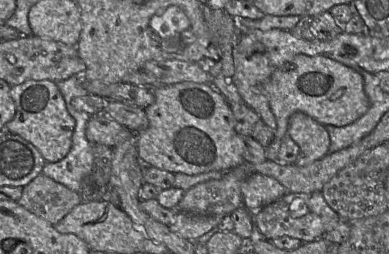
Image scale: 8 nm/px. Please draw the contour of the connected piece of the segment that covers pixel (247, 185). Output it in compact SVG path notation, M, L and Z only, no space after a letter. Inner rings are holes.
M253 173L244 180L241 184L241 193L243 206L251 213L287 194L280 182L260 173Z

